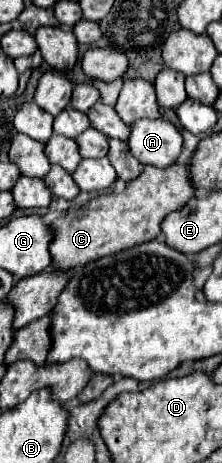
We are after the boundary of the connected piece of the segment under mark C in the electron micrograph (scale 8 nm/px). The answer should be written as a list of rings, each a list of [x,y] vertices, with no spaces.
[[[173,164],[169,168],[143,166],[139,178],[127,182],[123,194],[103,194],[89,200],[77,210],[69,210],[65,216],[57,218],[53,226],[53,240],[49,254],[53,256],[53,268],[73,270],[91,260],[119,252],[143,242],[149,242],[161,234],[161,222],[169,212],[183,208],[195,196],[193,186],[189,186],[187,164]]]

